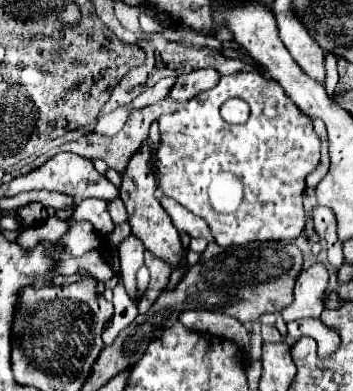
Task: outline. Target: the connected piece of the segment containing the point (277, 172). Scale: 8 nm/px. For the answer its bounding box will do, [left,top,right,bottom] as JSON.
[150,70,320,246]

